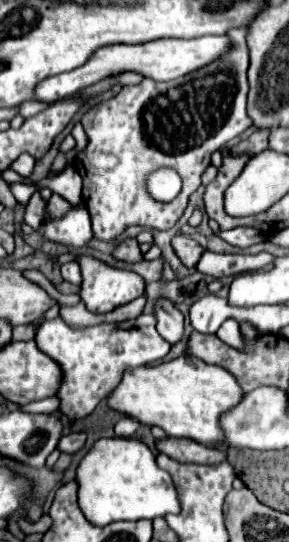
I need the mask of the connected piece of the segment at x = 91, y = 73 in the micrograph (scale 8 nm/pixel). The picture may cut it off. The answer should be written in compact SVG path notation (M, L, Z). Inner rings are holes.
M204 35L204 37L196 37L196 39L158 39L158 41L148 41L148 43L138 43L138 45L106 45L100 47L96 53L92 53L88 57L88 61L80 67L74 69L70 73L60 73L56 77L48 77L46 81L42 81L36 87L36 97L38 101L46 101L46 103L54 103L60 101L64 97L76 95L78 91L86 89L88 85L94 85L110 75L118 75L118 73L140 73L146 79L152 81L172 81L178 79L186 73L192 73L200 67L204 67L206 63L212 63L212 59L218 59L224 51L228 51L230 39L226 35Z

